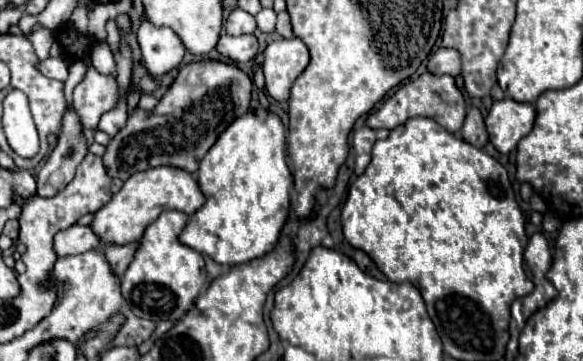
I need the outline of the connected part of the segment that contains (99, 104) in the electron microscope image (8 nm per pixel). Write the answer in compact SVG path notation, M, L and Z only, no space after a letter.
M90 64L86 78L74 88L74 110L84 130L94 130L104 112L112 110L118 100L118 84L112 76L98 74Z

